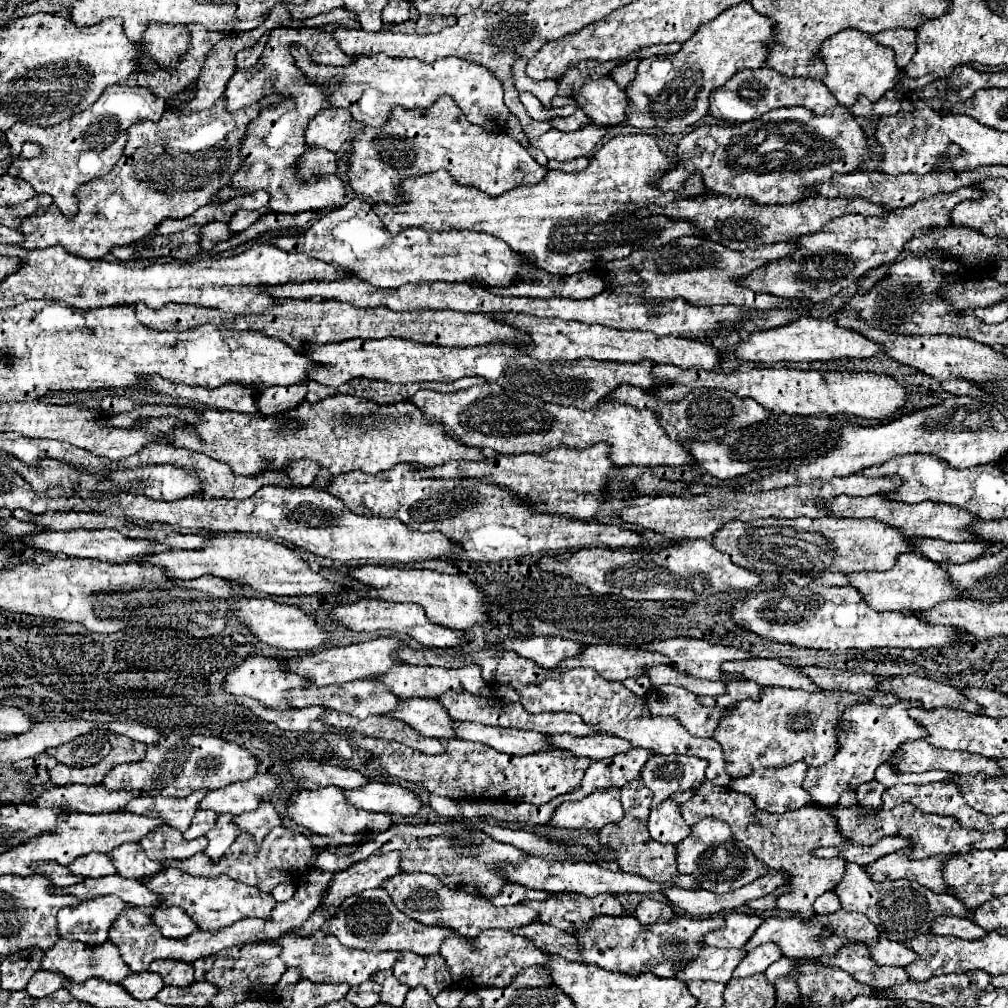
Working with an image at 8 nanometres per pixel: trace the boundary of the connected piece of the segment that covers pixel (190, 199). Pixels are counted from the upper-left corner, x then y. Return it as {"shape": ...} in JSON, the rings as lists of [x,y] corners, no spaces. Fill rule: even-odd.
{"shape":[[[268,96],[260,104],[254,104],[246,110],[228,112],[224,108],[222,98],[208,110],[180,114],[174,110],[166,110],[158,122],[138,122],[132,124],[126,134],[128,142],[124,154],[114,164],[114,168],[102,176],[94,178],[78,190],[78,214],[74,220],[66,220],[56,204],[38,210],[34,216],[28,216],[20,224],[20,232],[26,234],[26,240],[20,244],[24,248],[46,248],[46,246],[64,246],[68,252],[82,258],[104,258],[114,246],[128,246],[152,232],[152,228],[164,218],[186,218],[196,208],[206,206],[220,188],[228,186],[230,176],[240,168],[240,140],[246,134],[246,126],[254,116],[258,116],[260,108],[280,102],[282,96]]]}

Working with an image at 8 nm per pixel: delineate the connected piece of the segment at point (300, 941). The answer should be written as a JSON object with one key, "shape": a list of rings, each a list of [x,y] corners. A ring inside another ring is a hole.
{"shape":[[[322,930],[314,932],[312,936],[294,936],[294,934],[286,934],[282,938],[270,940],[264,938],[262,942],[266,944],[274,944],[274,946],[282,946],[280,952],[280,960],[286,964],[286,968],[294,968],[300,972],[300,978],[310,980],[314,984],[322,984],[322,982],[346,982],[350,986],[358,986],[366,980],[370,980],[378,970],[386,970],[392,968],[396,962],[396,952],[382,952],[382,954],[370,954],[366,950],[354,950],[354,948],[346,948],[342,946],[334,936],[324,934]]]}

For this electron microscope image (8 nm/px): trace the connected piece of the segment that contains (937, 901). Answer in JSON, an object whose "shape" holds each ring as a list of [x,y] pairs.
{"shape":[[[846,862],[846,872],[844,872],[842,882],[836,886],[836,894],[840,898],[842,910],[866,914],[882,936],[886,936],[890,940],[898,940],[898,942],[906,942],[912,936],[928,934],[934,918],[944,916],[944,914],[972,918],[972,910],[968,910],[960,898],[954,898],[948,892],[934,894],[928,888],[924,888],[912,880],[904,880],[904,878],[874,882],[864,872],[864,868],[854,862]]]}

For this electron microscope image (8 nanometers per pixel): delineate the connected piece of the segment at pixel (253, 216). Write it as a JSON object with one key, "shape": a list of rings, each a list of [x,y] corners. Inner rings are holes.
{"shape":[[[260,208],[260,210],[254,210],[254,212],[250,212],[250,210],[238,210],[238,212],[234,212],[232,214],[232,220],[230,220],[230,228],[232,228],[232,232],[234,234],[238,234],[238,232],[244,232],[250,224],[254,224],[258,218],[262,218],[266,212],[270,212],[270,208]]]}

